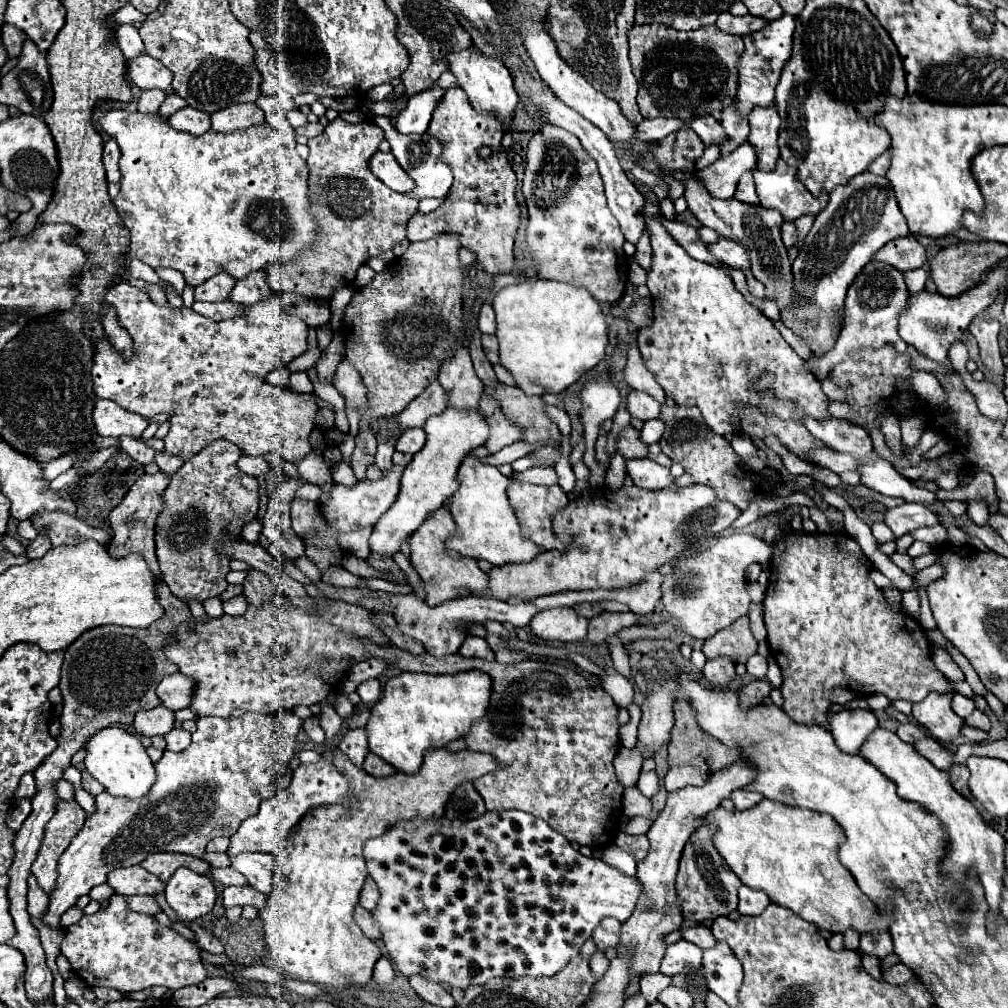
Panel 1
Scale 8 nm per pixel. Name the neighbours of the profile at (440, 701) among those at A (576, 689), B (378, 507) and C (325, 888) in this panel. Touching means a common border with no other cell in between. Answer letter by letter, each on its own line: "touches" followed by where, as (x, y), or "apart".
A: touches (456, 673)
B: apart
C: touches (422, 762)

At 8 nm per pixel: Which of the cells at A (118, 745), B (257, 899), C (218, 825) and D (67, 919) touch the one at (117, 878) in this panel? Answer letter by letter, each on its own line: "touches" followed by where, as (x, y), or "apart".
A: apart
B: apart
C: touches (120, 867)
D: apart

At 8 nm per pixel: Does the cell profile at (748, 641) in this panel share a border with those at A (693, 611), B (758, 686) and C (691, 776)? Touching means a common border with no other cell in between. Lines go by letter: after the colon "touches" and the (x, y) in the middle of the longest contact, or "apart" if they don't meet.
A: touches (726, 628)
B: apart
C: apart

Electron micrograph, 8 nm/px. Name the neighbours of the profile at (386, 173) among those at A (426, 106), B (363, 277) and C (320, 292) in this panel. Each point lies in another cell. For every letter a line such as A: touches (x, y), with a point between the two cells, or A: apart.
A: apart
B: apart
C: touches (380, 179)

